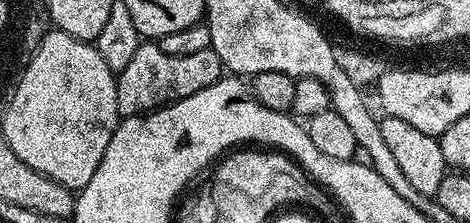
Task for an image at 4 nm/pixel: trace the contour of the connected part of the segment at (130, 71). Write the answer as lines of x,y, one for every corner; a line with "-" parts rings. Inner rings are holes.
149,39
142,40
127,67
116,74
117,116
124,119
151,113
179,99
187,99
187,95
195,95
195,91
203,91
203,87
211,87
211,83
221,80
222,76
221,60
212,47
196,55
166,55
160,44

